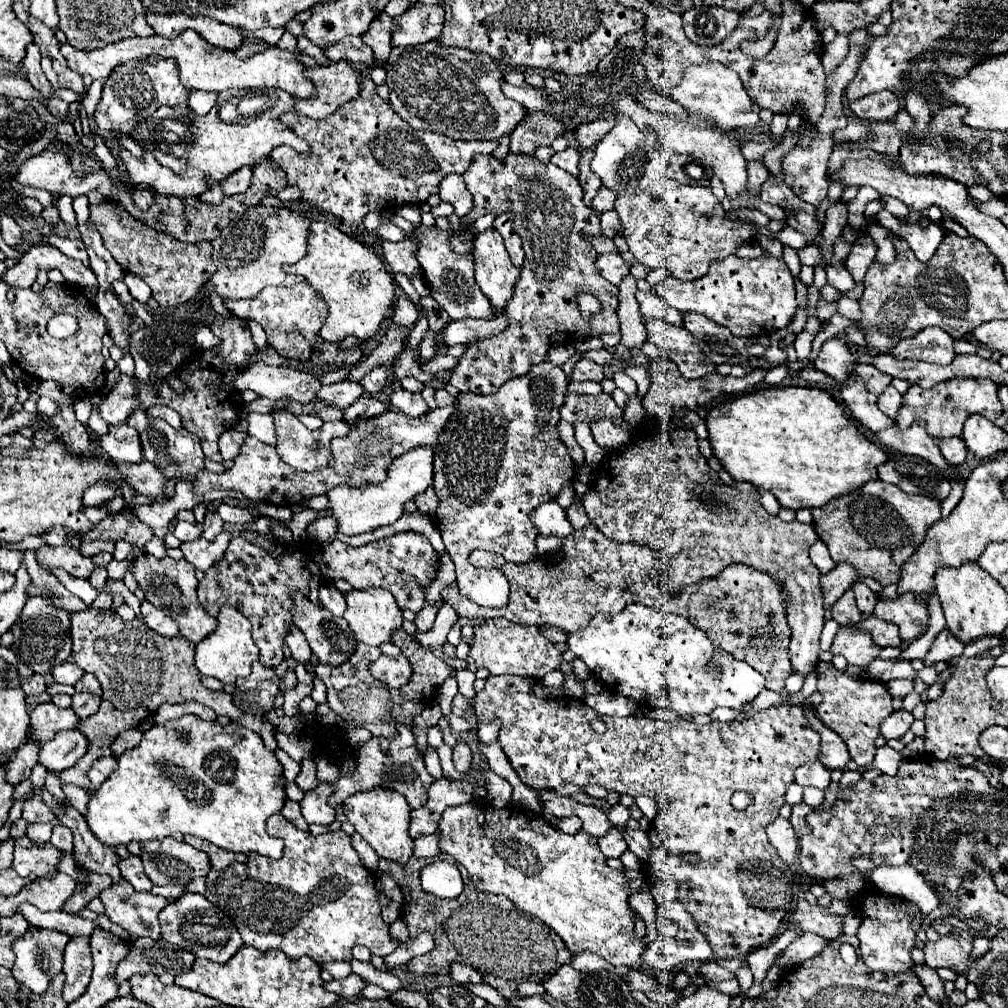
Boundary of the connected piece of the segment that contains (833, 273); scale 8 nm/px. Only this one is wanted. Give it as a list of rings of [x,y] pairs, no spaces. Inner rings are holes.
[[[846,258],[840,260],[838,264],[828,264],[826,266],[826,278],[828,278],[828,284],[836,290],[840,290],[840,294],[846,294],[848,290],[854,288],[854,280],[850,276],[850,272],[846,270]]]

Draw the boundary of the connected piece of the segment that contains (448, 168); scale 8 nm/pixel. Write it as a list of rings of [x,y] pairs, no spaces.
[[[360,78],[360,94],[358,98],[344,104],[338,112],[324,120],[312,120],[308,116],[298,116],[288,112],[282,116],[284,124],[294,130],[296,136],[308,142],[310,152],[300,154],[294,148],[278,146],[272,150],[272,160],[280,164],[288,176],[290,186],[298,186],[302,190],[302,198],[310,204],[318,206],[324,212],[330,212],[346,222],[360,224],[360,220],[368,212],[386,212],[392,208],[400,208],[406,204],[420,206],[426,202],[428,192],[438,192],[442,178],[450,172],[462,174],[476,154],[492,154],[498,142],[462,142],[452,140],[442,134],[432,134],[426,130],[414,130],[408,122],[400,120],[400,116],[392,110],[392,106],[376,94],[376,84],[370,78]]]

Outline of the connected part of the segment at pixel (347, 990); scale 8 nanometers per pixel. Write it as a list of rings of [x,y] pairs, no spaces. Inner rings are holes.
[[[350,974],[348,978],[342,978],[342,980],[330,980],[324,984],[324,988],[328,988],[328,992],[334,992],[334,994],[340,994],[344,998],[354,998],[354,996],[360,996],[362,988],[366,986],[366,982],[358,976],[358,974]]]

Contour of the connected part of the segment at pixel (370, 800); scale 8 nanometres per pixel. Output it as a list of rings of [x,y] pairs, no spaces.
[[[374,788],[368,792],[352,794],[344,800],[344,814],[350,824],[354,824],[356,832],[376,850],[380,858],[392,860],[400,866],[406,866],[412,856],[412,838],[408,834],[410,824],[410,806],[398,792]]]

